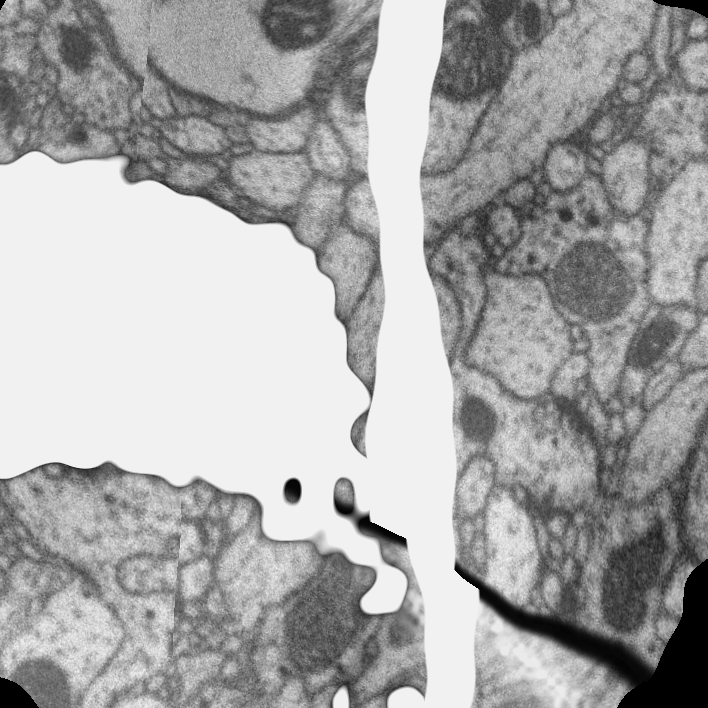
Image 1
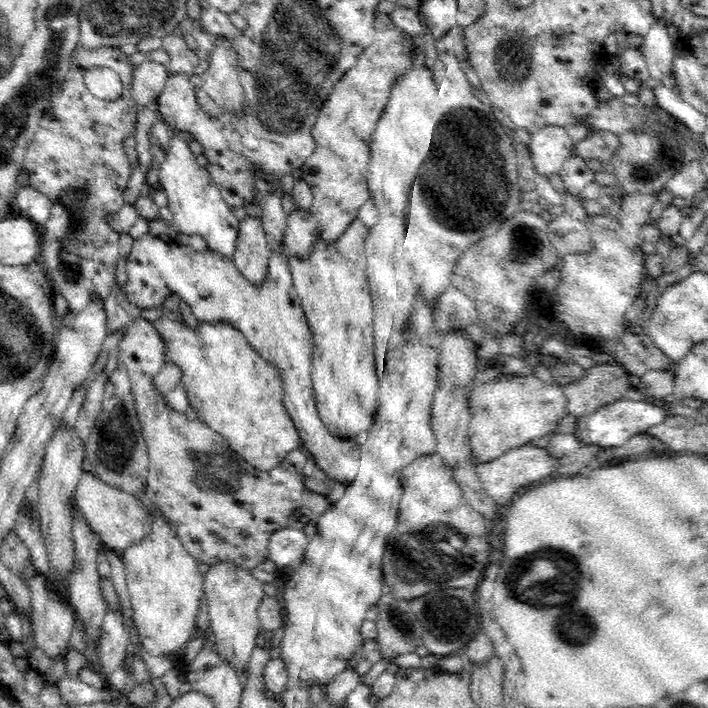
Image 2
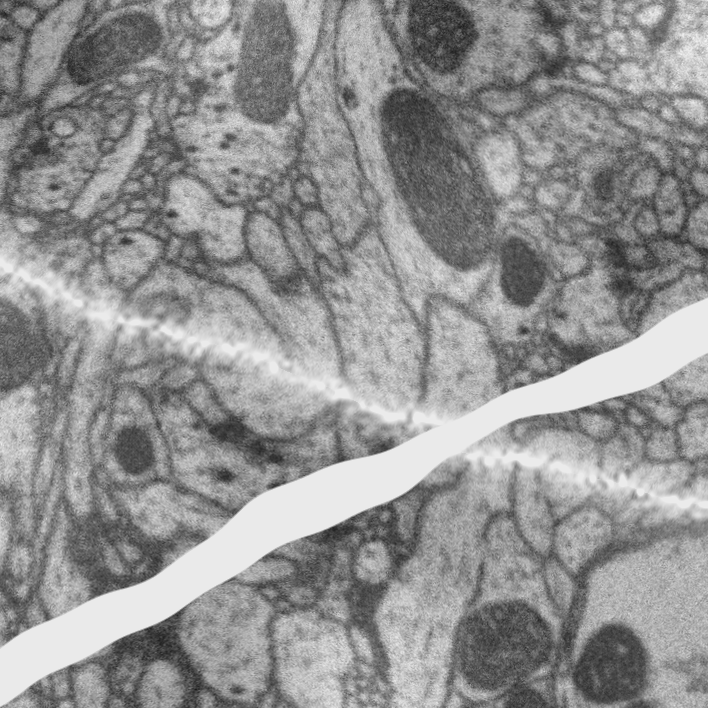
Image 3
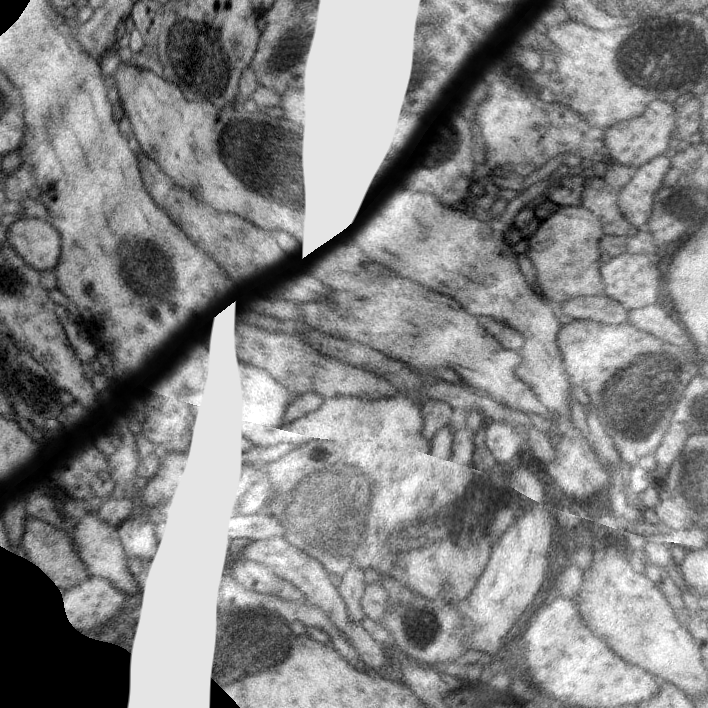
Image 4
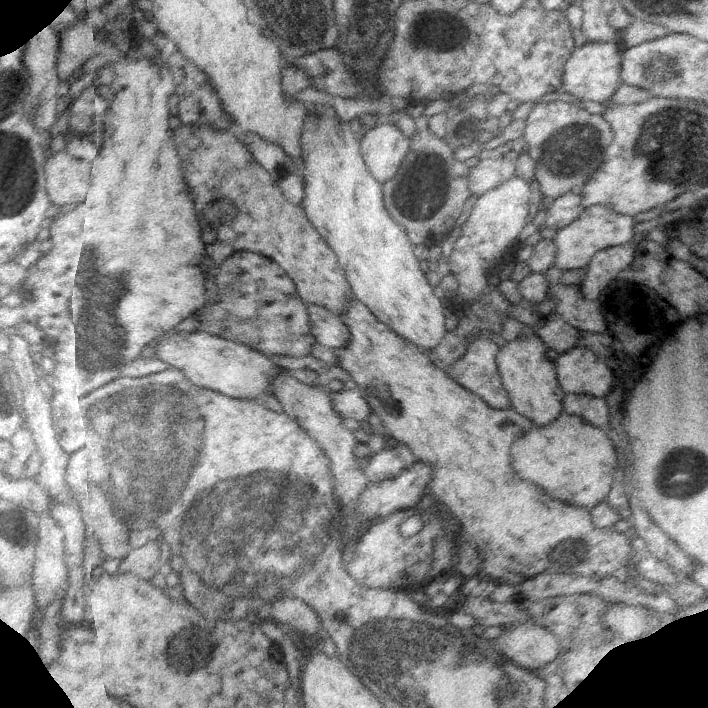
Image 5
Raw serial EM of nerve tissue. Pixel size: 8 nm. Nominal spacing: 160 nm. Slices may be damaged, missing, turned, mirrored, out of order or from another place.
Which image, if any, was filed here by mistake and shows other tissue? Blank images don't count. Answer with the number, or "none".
none

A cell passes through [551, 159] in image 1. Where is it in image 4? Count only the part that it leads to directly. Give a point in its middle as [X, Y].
[503, 441]

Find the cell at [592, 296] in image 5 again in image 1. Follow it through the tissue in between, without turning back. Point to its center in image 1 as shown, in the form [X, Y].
[199, 136]

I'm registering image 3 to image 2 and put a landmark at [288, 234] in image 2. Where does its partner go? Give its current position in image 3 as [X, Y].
[297, 212]

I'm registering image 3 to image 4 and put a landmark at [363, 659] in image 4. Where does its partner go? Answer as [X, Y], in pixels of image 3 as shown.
[66, 442]

